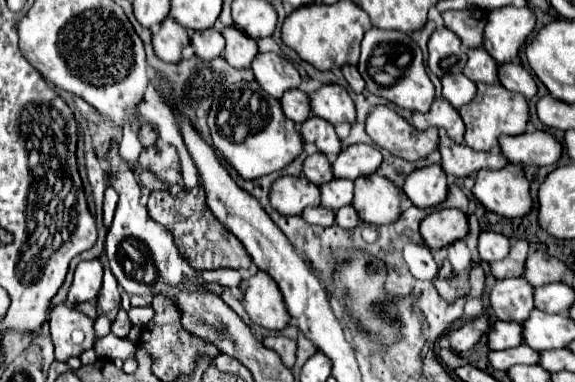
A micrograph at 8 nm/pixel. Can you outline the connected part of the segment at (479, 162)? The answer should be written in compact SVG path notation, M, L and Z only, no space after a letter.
M439 129L439 153L441 153L441 165L447 175L455 177L467 177L471 173L477 173L481 169L501 169L507 165L507 159L497 151L473 151L467 145L455 145L443 129Z

